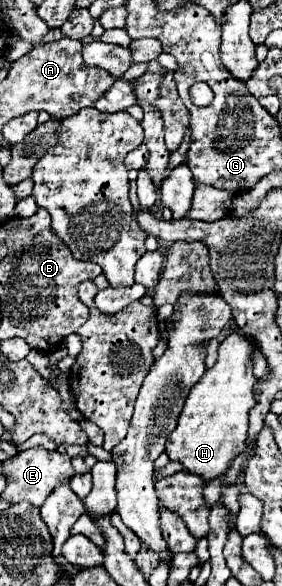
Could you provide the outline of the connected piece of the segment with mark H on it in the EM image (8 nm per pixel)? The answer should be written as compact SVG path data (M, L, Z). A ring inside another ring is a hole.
M233 331L219 345L217 363L205 371L205 375L191 389L185 407L179 415L179 423L175 431L167 439L167 455L171 461L183 463L185 471L199 475L205 483L221 477L229 463L233 463L233 455L241 455L245 451L247 439L247 413L255 405L253 395L253 353L251 339L245 339L243 333Z

